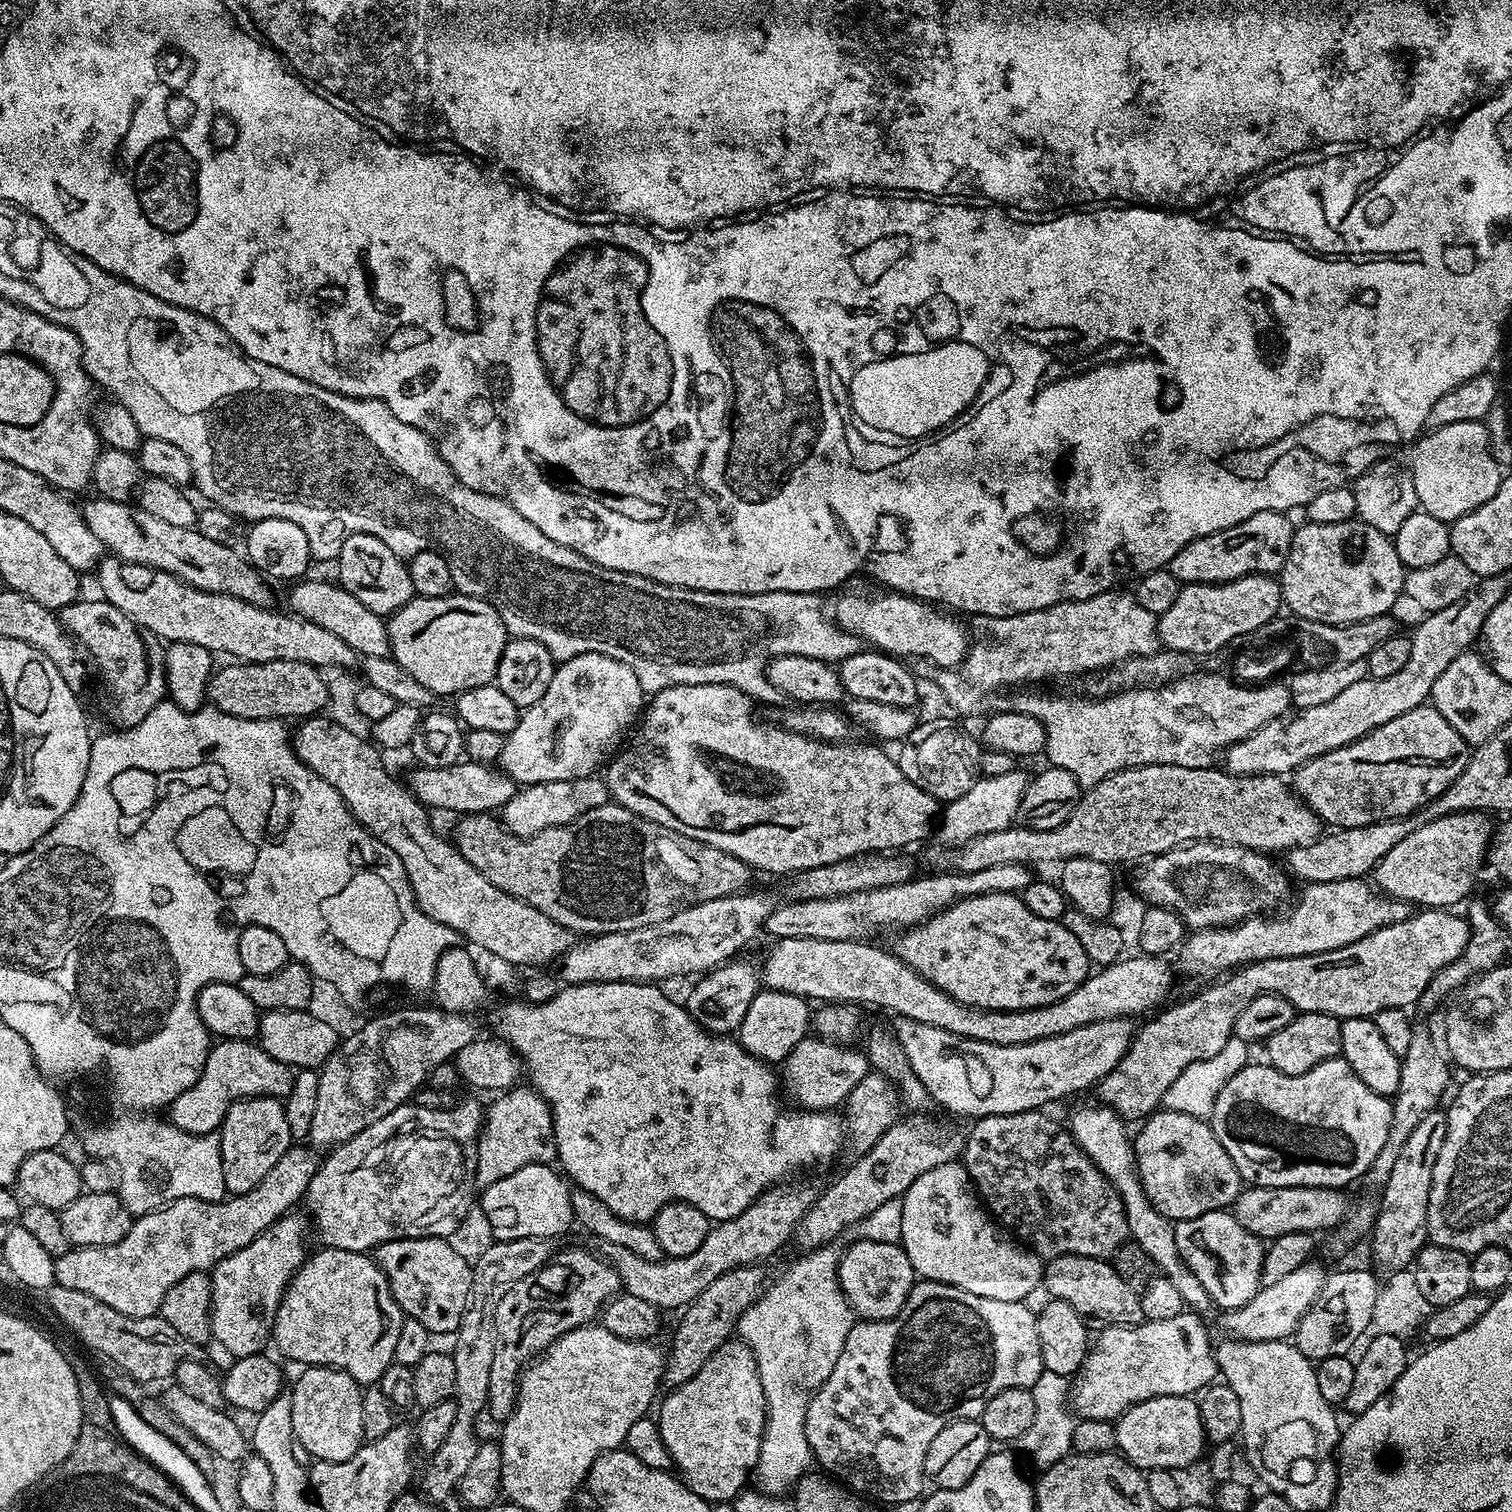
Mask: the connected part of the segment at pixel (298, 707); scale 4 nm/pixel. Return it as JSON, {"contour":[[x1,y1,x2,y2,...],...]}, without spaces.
{"contour":[[228,662,225,668,217,667,208,679,207,699,211,707,234,718,251,720,282,720,288,716,307,718,325,711,328,688,324,685,325,673,306,662]]}

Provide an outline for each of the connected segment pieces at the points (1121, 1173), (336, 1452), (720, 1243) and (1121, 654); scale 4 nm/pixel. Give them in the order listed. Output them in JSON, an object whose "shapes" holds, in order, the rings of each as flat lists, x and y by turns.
{"shapes":[[[1093,1102,1093,1104,1084,1104,1081,1108,1074,1109,1068,1124,1072,1127,1070,1135,1076,1141,1076,1147,1089,1156,1094,1167,1115,1186,1116,1193,1119,1194,1120,1201,1124,1204,1129,1237,1138,1246,1142,1246,1142,1250,1146,1250,1146,1254,1150,1254,1157,1273,1170,1278,1170,1282,1174,1282,1178,1294,1182,1294,1185,1305,1191,1311,1197,1314,1213,1311,1214,1305,1211,1296,1198,1282,1198,1278,1194,1278,1194,1274,1178,1254,1173,1221,1158,1214,1158,1210,1154,1210,1154,1206,1146,1198,1144,1187,1140,1182,1140,1175,1136,1172,1134,1144,1130,1139,1130,1132,1128,1136,1127,1130,1124,1129,1126,1124,1122,1117,1113,1108,1099,1102]],[[308,1366,296,1380,296,1385,290,1388,292,1409,294,1410,294,1434,296,1440,302,1442,309,1451,313,1461,325,1460,326,1462,346,1462,365,1443,362,1430,362,1386,350,1374,341,1368,317,1368]],[[792,1182,767,1188,753,1204,742,1210,742,1214,709,1227,706,1242,702,1242,694,1254,686,1254,686,1258,670,1256,660,1261,647,1261,623,1246,599,1239,595,1241,595,1251,618,1274,620,1287,627,1295,642,1298,642,1302,650,1302,650,1306,661,1310,683,1310,710,1286,710,1282,722,1278,722,1274,735,1268,759,1265,764,1262,760,1260,770,1259,787,1240,793,1239,800,1220,816,1201,818,1192,808,1184,788,1183]],[[1109,590,1085,600,1067,600,1017,616,985,619,988,641,975,641,957,667,937,671,937,686,958,711,972,712,987,702,988,692,996,692,1007,684,1028,684,1048,675,1072,676,1083,668,1107,670,1130,656,1150,655,1158,637,1151,627,1144,628,1146,613,1138,606,1135,595,1120,591,1124,590]]]}

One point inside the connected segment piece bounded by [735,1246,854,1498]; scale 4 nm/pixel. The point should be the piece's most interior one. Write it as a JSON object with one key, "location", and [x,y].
{"location":[796,1327]}

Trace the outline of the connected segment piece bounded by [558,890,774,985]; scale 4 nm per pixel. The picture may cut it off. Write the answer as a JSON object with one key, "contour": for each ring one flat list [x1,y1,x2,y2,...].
{"contour":[[741,891,735,896,714,898,666,918,666,922,654,922,650,926,638,926,638,930,611,932,605,936,594,936,573,943,566,955,559,961,558,976,565,985,592,984,596,980,635,980,637,982,664,982,671,976,688,976,691,972,703,974,721,964,727,964,756,935,761,935,764,922,772,913,774,900,764,892]]}

